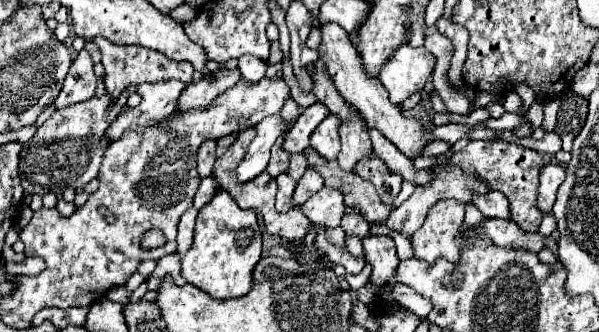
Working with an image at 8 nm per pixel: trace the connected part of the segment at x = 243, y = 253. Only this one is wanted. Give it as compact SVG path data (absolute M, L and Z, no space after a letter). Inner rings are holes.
M220 190L200 212L196 218L196 228L194 228L194 244L182 258L182 276L186 278L188 284L194 284L196 288L204 290L216 300L226 300L226 298L238 298L244 296L252 290L252 280L254 280L254 266L258 264L262 254L262 236L260 236L260 226L256 220L254 210L242 210L234 198Z

